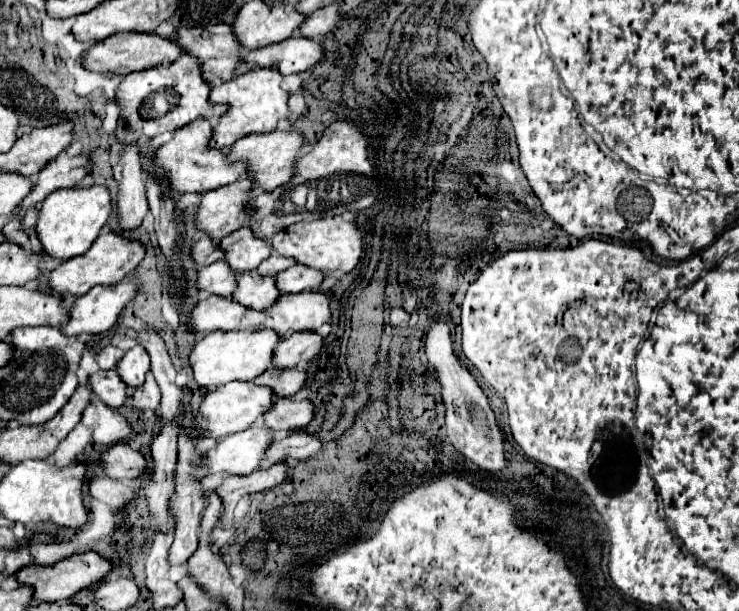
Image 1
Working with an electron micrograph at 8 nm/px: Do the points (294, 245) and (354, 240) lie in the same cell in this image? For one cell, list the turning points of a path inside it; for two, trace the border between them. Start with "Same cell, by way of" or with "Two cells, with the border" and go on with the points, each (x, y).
Same cell, by way of (294, 250), (304, 245)

